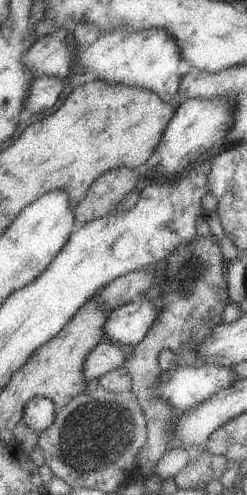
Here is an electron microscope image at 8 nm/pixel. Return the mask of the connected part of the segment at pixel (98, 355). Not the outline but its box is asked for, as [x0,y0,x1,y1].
[84,339,127,382]

